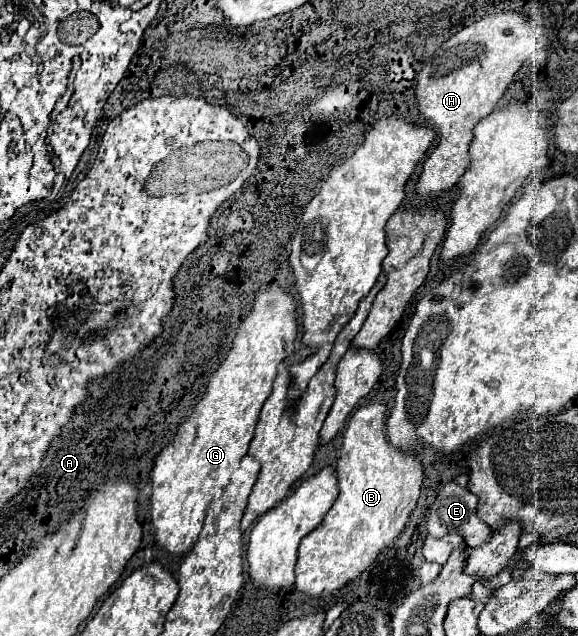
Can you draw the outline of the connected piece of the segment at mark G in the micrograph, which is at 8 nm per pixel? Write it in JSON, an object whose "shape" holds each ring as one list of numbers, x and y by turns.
{"shape":[[269,286,255,294,253,306,241,320,227,358,209,378,205,396,161,450,151,470,151,518,157,528,157,546,167,552,189,552,203,528,205,508,225,488,231,474,239,468,241,458,247,454,259,410,271,394,277,366,295,350,295,308,297,304,285,288]]}

